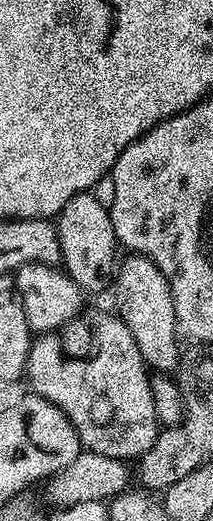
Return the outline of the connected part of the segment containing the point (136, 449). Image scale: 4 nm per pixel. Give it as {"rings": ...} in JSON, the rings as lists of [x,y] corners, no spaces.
{"rings":[[[97,313],[89,321],[89,333],[93,336],[93,346],[86,357],[68,357],[65,345],[56,332],[34,336],[33,345],[29,348],[25,364],[24,380],[36,396],[47,399],[67,415],[67,419],[75,427],[82,446],[88,452],[99,455],[111,455],[115,459],[128,462],[129,457],[140,459],[155,443],[159,426],[155,415],[155,403],[151,400],[149,378],[143,355],[139,355],[139,347],[135,339],[131,339],[131,331],[121,322],[120,316],[109,313]]]}

